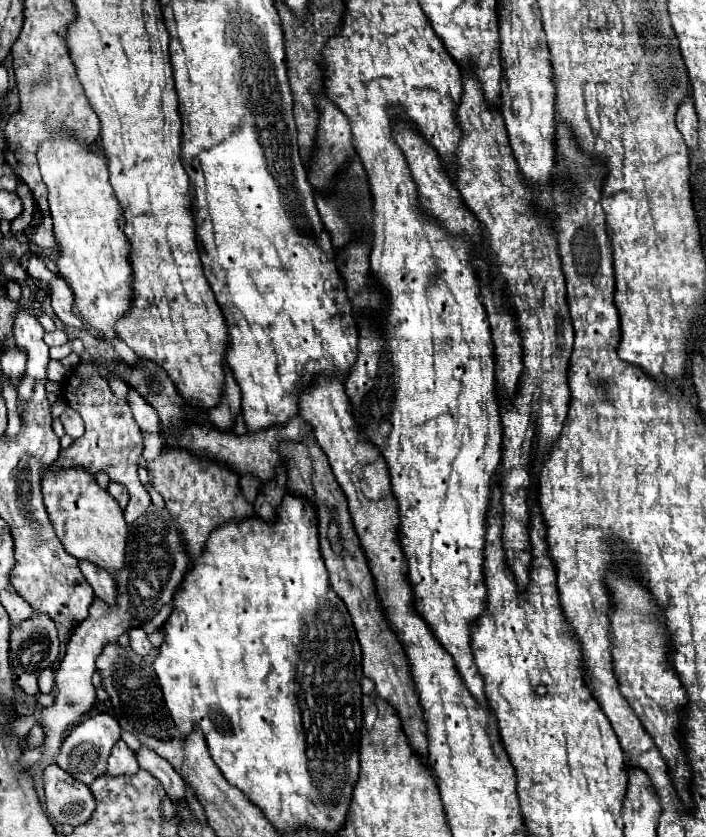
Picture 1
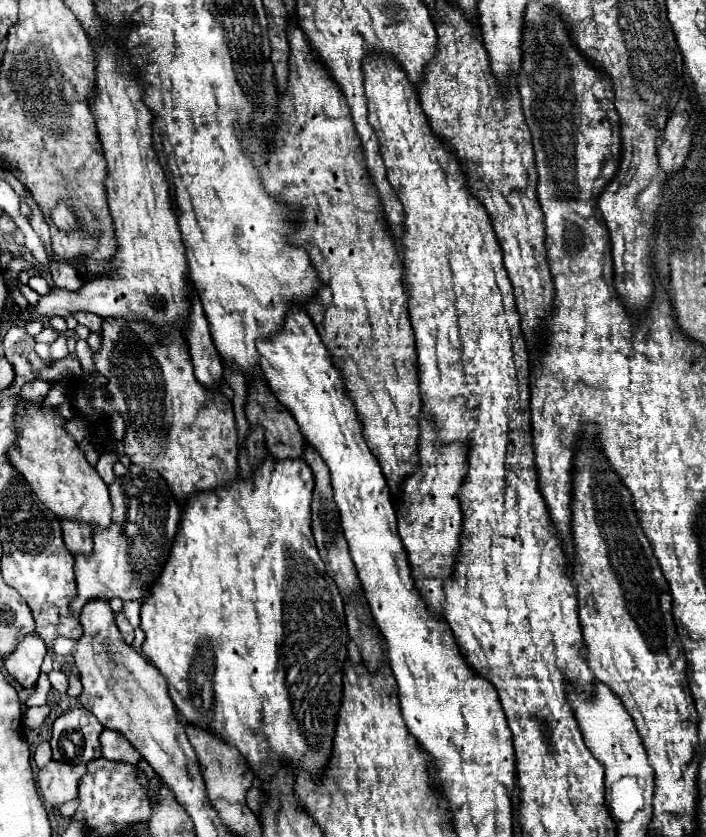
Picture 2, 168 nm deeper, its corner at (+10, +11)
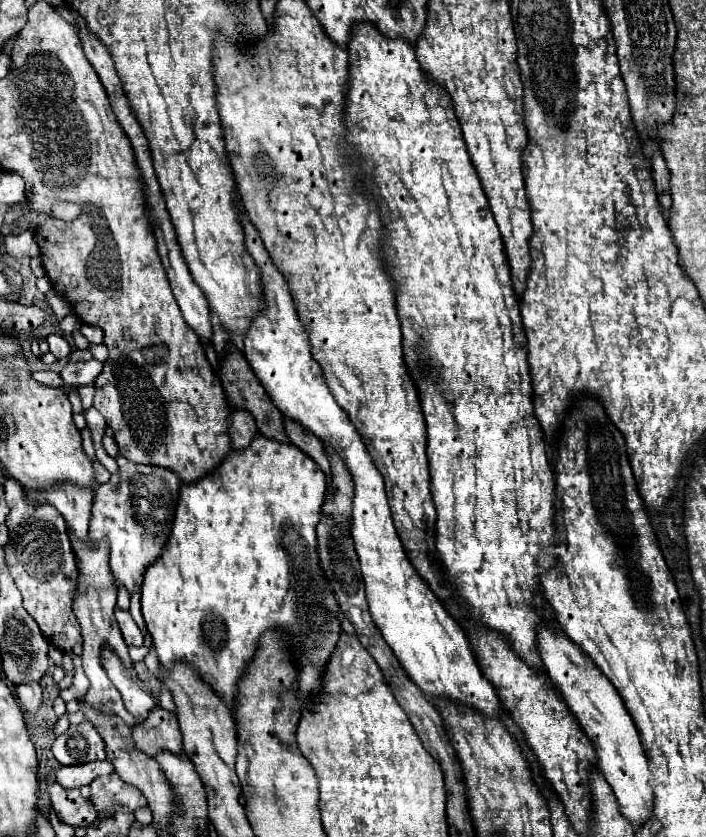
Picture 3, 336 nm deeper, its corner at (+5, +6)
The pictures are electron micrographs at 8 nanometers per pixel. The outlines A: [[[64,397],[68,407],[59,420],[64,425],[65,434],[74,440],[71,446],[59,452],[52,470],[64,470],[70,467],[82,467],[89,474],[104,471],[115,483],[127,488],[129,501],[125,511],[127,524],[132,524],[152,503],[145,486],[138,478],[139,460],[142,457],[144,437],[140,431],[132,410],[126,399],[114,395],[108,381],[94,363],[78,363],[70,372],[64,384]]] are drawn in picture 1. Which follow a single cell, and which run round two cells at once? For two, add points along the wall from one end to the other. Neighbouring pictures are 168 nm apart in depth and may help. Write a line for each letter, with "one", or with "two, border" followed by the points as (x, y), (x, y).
A: two, border (68, 407), (71, 407), (80, 416), (84, 425), (82, 435), (74, 440)

